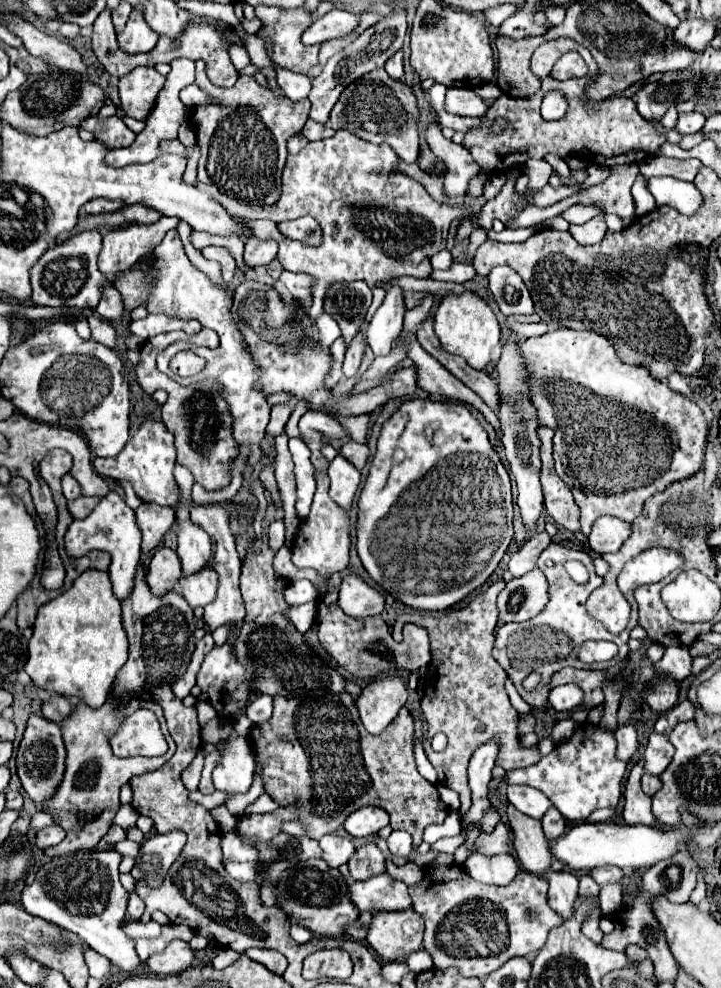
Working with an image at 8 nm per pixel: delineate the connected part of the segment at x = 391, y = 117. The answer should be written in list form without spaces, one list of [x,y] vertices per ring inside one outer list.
[[[376,69],[348,85],[330,113],[334,129],[346,129],[370,143],[388,143],[400,159],[416,163],[418,159],[418,105],[412,89],[404,81],[394,81],[384,69]]]

